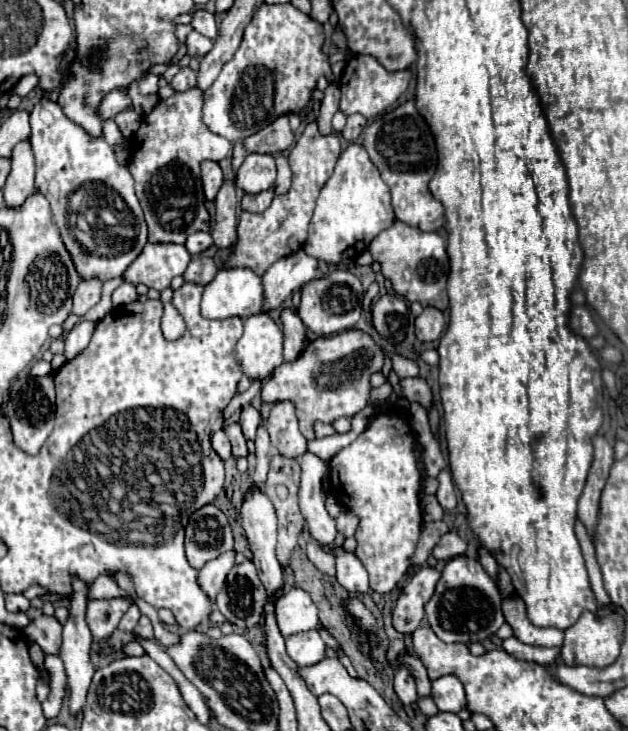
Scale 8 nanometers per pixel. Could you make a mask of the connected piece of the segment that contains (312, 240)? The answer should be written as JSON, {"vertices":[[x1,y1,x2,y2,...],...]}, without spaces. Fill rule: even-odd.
{"vertices":[[351,143,339,157,333,175,319,193,317,207,309,225,309,237,303,251,327,265,357,259,371,239,395,223,389,187,371,163,367,151,359,143]]}

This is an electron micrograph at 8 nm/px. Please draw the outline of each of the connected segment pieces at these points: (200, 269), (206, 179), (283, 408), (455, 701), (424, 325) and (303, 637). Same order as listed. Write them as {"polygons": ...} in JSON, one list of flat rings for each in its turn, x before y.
{"polygons":[[[193,257,187,271,183,273,183,279,185,281,191,281,191,283,197,283,197,285,207,285,213,281,217,273,217,267,213,263,213,259,209,257]],[[203,161,201,163,201,181,203,181,203,191,209,201,215,199,219,187,223,185,223,171,219,163,215,161]],[[279,401,273,405,267,431,271,437,271,445,285,457,299,457,307,451,307,439,301,435,295,415,295,405,291,401]],[[445,675,433,681,433,691,431,697,439,711,449,711,449,713,459,713,465,705,465,691,463,685,457,677]],[[425,307,425,311,415,321,415,335,421,341,435,341,445,329,445,317,435,307]],[[313,629,313,631,295,633,287,637,287,653,299,667,307,667,307,665,315,665,321,659,325,659,327,645,321,639,319,631]]]}

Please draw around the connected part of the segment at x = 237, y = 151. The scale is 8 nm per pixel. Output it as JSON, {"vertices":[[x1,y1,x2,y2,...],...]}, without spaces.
{"vertices":[[237,141,235,145,233,145,233,159,231,159,231,165,233,165,233,173,237,173,239,171,239,167,241,167,241,163,243,163,243,159,247,157,247,151,243,149,243,143,241,141]]}

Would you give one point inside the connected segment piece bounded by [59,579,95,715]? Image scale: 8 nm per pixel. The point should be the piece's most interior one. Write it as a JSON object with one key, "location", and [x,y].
{"location":[74,652]}

